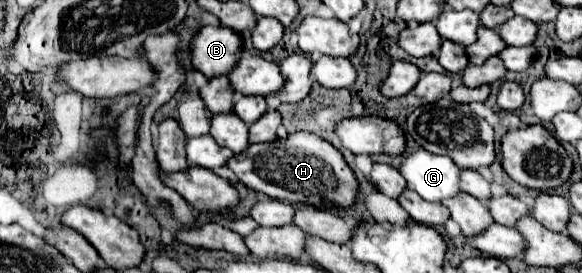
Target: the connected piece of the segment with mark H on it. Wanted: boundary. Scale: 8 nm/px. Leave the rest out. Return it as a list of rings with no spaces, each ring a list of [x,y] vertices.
[[[293,133],[285,141],[277,139],[253,145],[253,159],[247,153],[239,153],[231,157],[227,165],[245,187],[287,203],[307,203],[313,207],[333,205],[345,209],[355,203],[359,193],[359,181],[339,149],[311,133]]]

